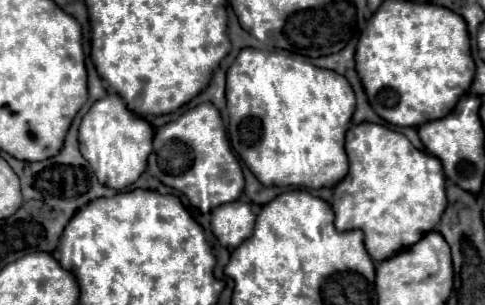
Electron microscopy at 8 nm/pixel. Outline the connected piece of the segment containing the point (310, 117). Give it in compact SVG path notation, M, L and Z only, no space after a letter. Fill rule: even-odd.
M243 48L227 70L227 110L229 140L233 150L249 166L263 186L333 188L349 170L345 154L345 132L355 112L355 94L345 76L301 62L301 56L277 51Z

